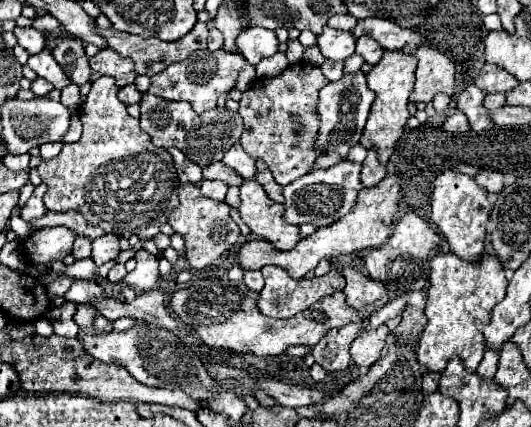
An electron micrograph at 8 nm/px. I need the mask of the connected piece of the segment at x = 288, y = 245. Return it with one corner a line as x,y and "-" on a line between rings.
246,180
240,186
240,198
240,216
252,234
268,240
276,250
292,250
298,244
300,228
282,218
284,206
272,202
256,180

